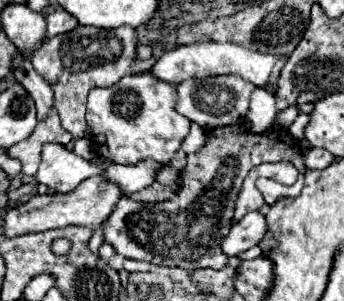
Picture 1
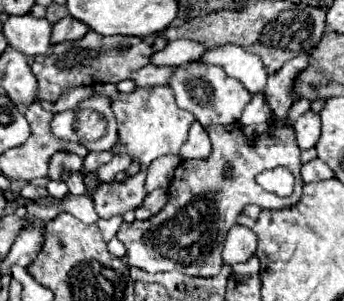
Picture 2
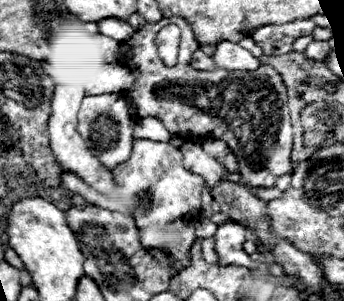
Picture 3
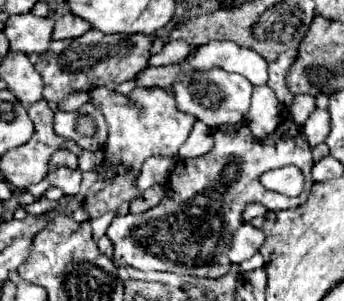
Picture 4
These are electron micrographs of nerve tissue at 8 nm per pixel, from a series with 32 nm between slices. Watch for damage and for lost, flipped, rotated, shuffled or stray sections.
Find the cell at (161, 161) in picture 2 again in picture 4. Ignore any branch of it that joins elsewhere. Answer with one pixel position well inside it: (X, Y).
(154, 170)

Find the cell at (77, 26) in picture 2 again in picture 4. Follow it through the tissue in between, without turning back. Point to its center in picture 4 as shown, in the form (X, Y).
(69, 27)

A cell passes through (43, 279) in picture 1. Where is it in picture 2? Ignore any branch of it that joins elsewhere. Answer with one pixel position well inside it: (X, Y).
(35, 297)

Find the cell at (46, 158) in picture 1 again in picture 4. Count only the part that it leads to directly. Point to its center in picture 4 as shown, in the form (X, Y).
(70, 181)

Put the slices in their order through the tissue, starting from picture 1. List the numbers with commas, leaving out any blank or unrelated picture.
1, 3, 4, 2

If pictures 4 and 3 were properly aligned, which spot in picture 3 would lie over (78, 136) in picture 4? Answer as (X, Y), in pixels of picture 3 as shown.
(188, 242)

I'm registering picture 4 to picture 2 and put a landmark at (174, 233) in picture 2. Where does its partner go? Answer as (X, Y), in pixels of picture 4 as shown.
(173, 232)

